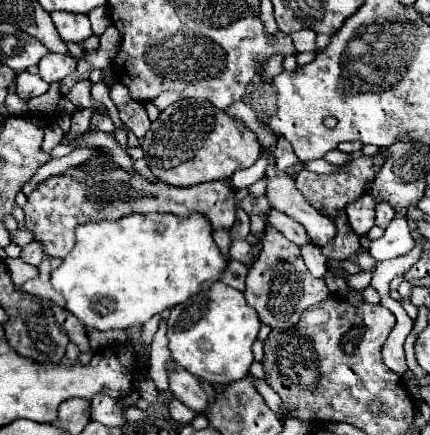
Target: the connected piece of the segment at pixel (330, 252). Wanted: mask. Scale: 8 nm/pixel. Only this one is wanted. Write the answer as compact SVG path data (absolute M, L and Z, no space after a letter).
M335 215L333 219L339 235L335 235L335 239L331 243L327 243L325 249L325 257L329 259L351 259L351 255L355 255L355 251L363 249L361 245L361 237L355 235L355 231L351 231L349 223L347 223L347 215Z

